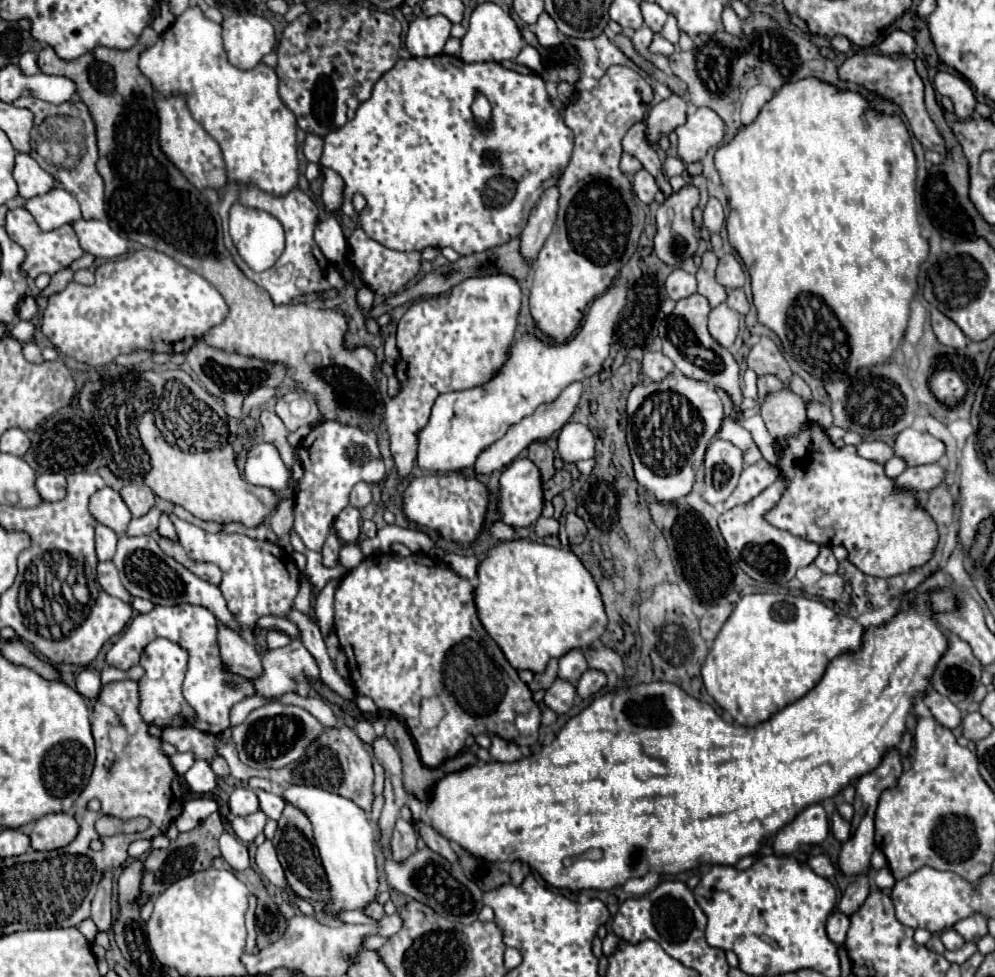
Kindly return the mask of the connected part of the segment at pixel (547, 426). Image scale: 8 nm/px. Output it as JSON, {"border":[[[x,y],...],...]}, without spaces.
{"border":[[[572,383],[572,385],[568,385],[554,403],[540,405],[532,415],[528,415],[528,417],[524,417],[520,423],[512,425],[502,439],[494,441],[490,447],[486,447],[486,449],[478,455],[478,459],[476,459],[476,463],[474,463],[474,471],[476,471],[478,475],[490,475],[490,473],[496,471],[496,469],[504,469],[504,467],[510,465],[532,441],[548,439],[552,433],[560,431],[560,429],[568,423],[570,415],[574,413],[574,407],[576,407],[576,403],[578,403],[578,399],[580,399],[582,389],[584,389],[582,383]]]}

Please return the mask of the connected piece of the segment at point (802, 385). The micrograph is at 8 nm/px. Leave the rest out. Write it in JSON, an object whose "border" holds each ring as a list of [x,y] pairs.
{"border":[[[792,375],[792,377],[790,377],[790,389],[792,389],[794,393],[802,395],[804,401],[810,401],[810,399],[812,399],[812,395],[810,395],[810,387],[806,385],[806,381],[804,381],[800,375]]]}

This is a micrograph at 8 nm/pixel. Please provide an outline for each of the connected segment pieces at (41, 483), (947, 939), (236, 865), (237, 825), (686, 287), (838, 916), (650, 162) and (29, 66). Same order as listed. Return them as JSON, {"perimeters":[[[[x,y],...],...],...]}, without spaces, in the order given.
{"perimeters":[[[[40,473],[34,483],[40,497],[42,499],[48,497],[50,501],[58,501],[60,497],[64,497],[64,485],[66,485],[66,479],[60,473]]],[[[946,929],[944,933],[942,933],[942,943],[944,943],[944,947],[946,949],[960,949],[962,945],[964,945],[964,937],[960,935],[960,933],[956,933],[954,929]]],[[[222,833],[220,837],[220,851],[222,857],[230,863],[232,869],[236,871],[244,871],[250,867],[250,857],[248,857],[248,849],[242,841],[238,841],[234,835],[230,833]]],[[[256,811],[256,813],[244,815],[244,817],[234,817],[232,829],[244,843],[250,843],[250,841],[254,841],[254,837],[258,833],[262,833],[266,821],[268,821],[268,817],[264,817],[262,811]]],[[[674,269],[666,279],[666,291],[668,291],[668,297],[674,301],[690,297],[696,293],[696,277],[682,269]]],[[[834,911],[834,913],[828,917],[828,921],[826,921],[826,933],[828,933],[828,937],[830,937],[834,943],[838,943],[838,945],[844,943],[844,937],[846,937],[848,927],[850,927],[850,917],[844,915],[842,911]]],[[[636,123],[634,127],[630,127],[630,131],[624,135],[624,141],[622,141],[622,147],[628,155],[634,155],[636,159],[642,161],[644,169],[650,171],[660,187],[660,191],[670,197],[672,195],[672,187],[670,183],[664,179],[664,173],[662,173],[662,163],[654,151],[654,147],[648,143],[646,139],[646,125],[644,123]]],[[[26,51],[22,57],[20,57],[20,69],[24,69],[24,73],[28,73],[28,75],[34,75],[34,73],[38,73],[40,69],[38,69],[38,63],[36,63],[36,53],[34,51]]]]}

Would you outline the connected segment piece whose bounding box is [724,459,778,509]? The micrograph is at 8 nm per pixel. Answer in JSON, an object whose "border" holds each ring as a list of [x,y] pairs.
{"border":[[[764,459],[758,461],[756,465],[744,467],[740,481],[738,481],[738,487],[724,501],[724,509],[732,509],[736,505],[744,505],[744,503],[752,501],[756,495],[760,495],[764,489],[768,489],[776,481],[776,477],[778,477],[776,467]]]}

